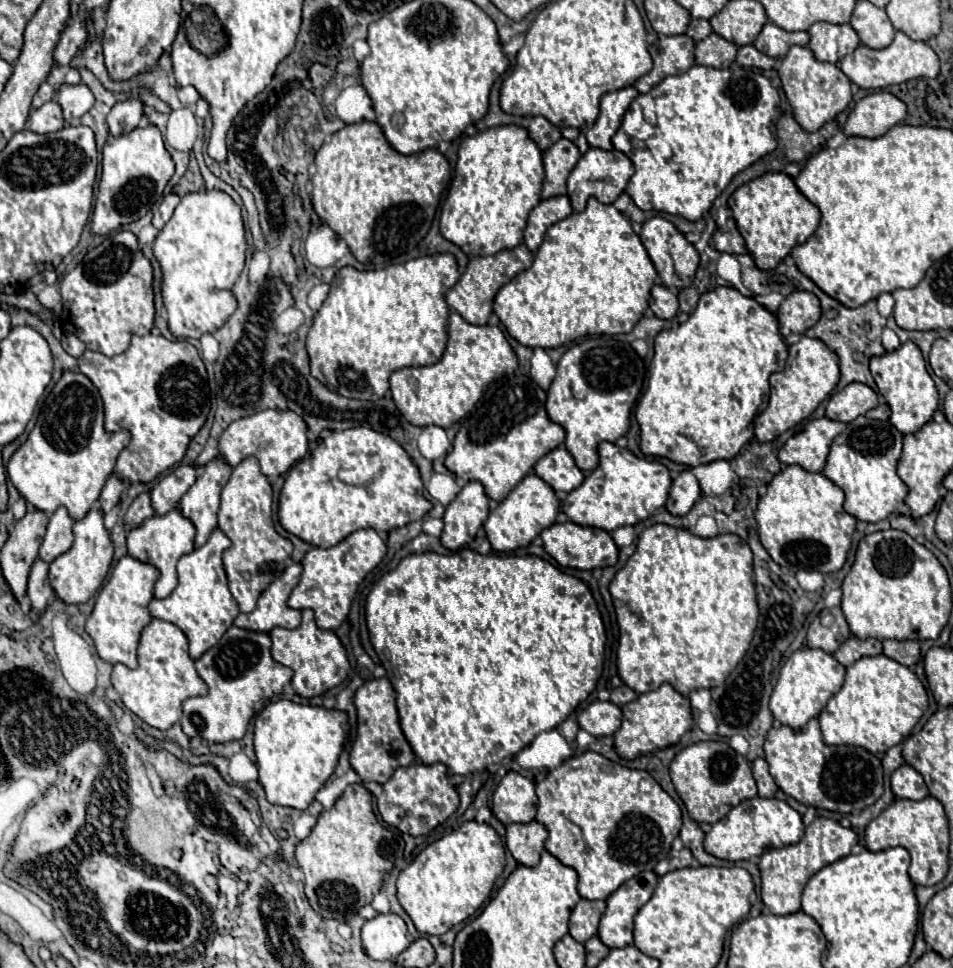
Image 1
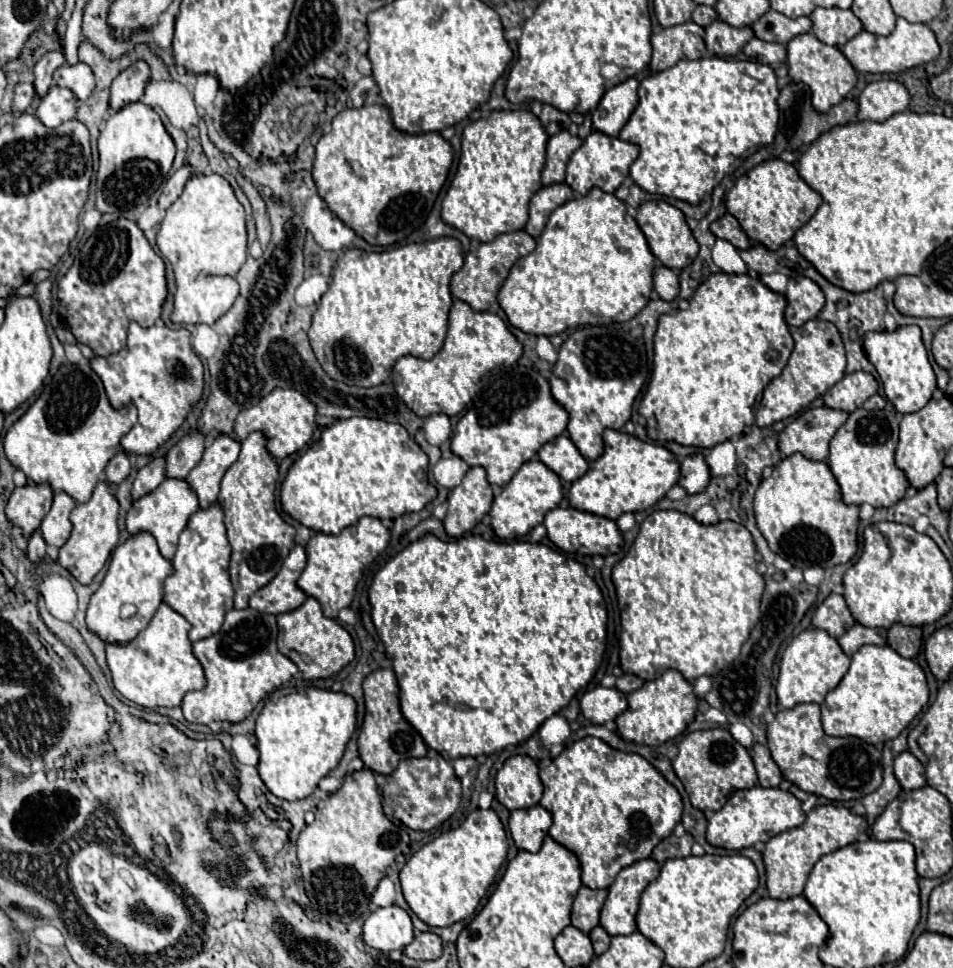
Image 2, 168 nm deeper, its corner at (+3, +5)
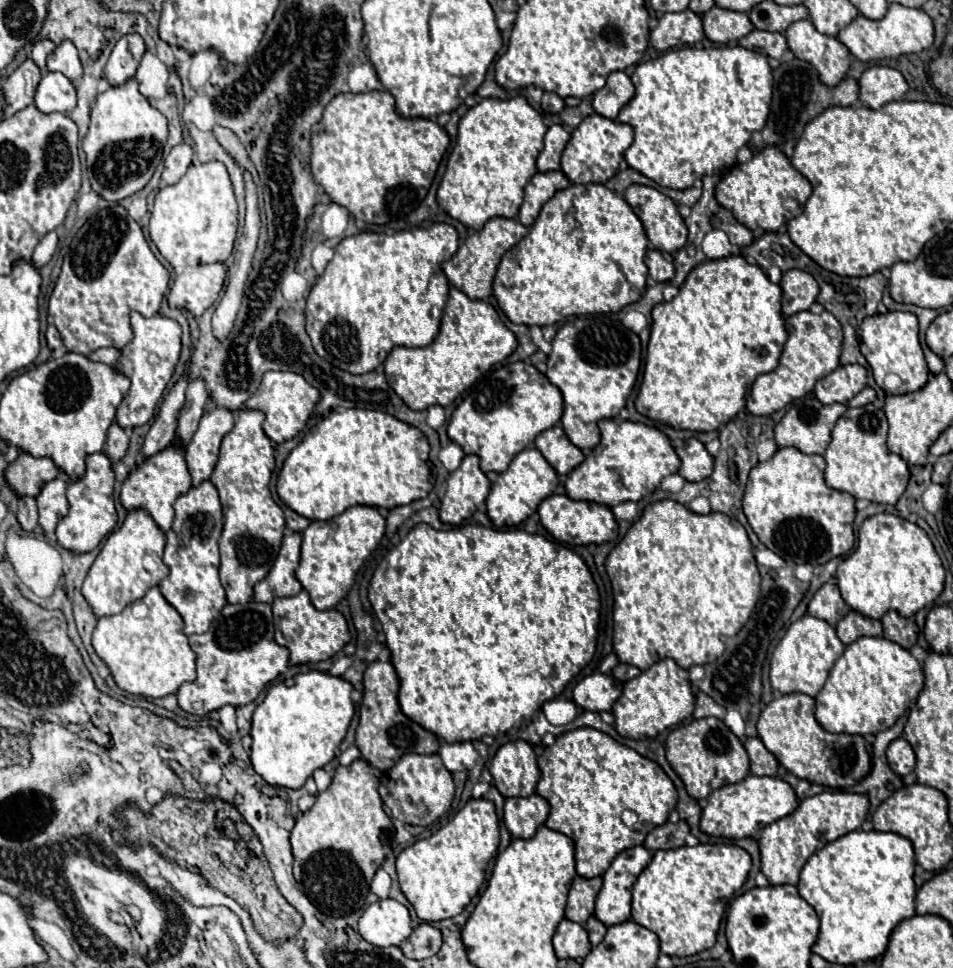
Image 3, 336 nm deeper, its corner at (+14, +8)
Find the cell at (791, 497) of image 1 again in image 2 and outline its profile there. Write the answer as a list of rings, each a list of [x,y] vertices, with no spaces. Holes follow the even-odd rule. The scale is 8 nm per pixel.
[[[794,453],[782,459],[768,479],[762,479],[756,497],[754,497],[754,517],[760,533],[770,545],[770,551],[786,557],[794,567],[808,567],[812,563],[820,567],[834,567],[840,563],[848,563],[858,549],[858,507],[846,505],[842,501],[840,485],[832,475],[830,467],[822,461],[810,461],[800,453]]]

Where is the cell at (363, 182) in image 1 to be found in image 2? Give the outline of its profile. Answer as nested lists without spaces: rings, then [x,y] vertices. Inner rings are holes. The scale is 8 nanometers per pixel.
[[[384,105],[346,109],[332,121],[332,133],[316,145],[312,177],[328,209],[372,247],[390,247],[424,225],[454,159],[440,133],[408,135],[394,129]]]

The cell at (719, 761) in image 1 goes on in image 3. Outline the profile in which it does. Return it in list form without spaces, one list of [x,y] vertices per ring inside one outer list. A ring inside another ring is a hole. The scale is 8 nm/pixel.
[[[699,718],[671,730],[665,750],[669,764],[681,776],[689,796],[695,800],[707,798],[713,790],[725,784],[735,784],[749,774],[749,756],[741,740],[719,718]]]

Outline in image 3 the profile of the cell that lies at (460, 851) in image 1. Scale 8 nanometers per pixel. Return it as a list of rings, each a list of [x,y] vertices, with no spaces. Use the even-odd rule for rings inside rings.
[[[471,798],[457,816],[431,838],[417,840],[397,856],[397,876],[403,894],[425,922],[453,918],[463,912],[479,892],[489,860],[499,846],[499,818],[495,804],[485,798]]]

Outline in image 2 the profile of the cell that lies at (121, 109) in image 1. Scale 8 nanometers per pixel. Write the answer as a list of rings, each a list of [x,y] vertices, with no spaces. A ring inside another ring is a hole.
[[[138,61],[138,63],[130,65],[112,83],[110,107],[114,111],[120,111],[122,107],[126,107],[130,103],[138,103],[144,95],[144,89],[146,89],[148,81],[150,81],[150,69],[144,61]]]

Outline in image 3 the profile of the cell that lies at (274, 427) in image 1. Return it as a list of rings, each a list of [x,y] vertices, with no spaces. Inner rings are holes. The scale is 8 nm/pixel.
[[[267,372],[263,376],[263,382],[259,390],[245,402],[245,408],[261,410],[265,412],[265,434],[275,442],[285,442],[295,438],[307,424],[307,418],[311,416],[315,404],[319,402],[321,394],[315,386],[311,386],[301,374],[295,372]]]

